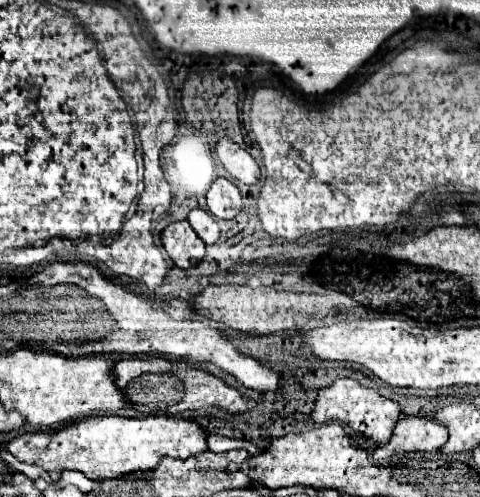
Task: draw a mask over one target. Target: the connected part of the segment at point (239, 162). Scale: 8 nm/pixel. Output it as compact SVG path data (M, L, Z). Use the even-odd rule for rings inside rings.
M222 138L216 144L216 154L234 180L238 180L242 184L258 184L260 166L242 146L238 146L232 140Z

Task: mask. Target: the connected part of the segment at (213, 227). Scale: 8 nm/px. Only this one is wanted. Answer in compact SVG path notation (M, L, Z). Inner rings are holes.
M194 208L194 210L188 214L188 222L190 222L190 226L194 228L194 232L196 232L206 244L214 244L214 242L218 240L220 228L218 228L216 220L214 220L208 212L204 212L204 210L200 210L200 208Z

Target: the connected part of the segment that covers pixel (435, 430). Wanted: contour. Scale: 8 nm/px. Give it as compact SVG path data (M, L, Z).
M402 416L394 428L394 434L388 444L376 448L374 458L382 460L392 456L392 452L430 452L442 448L446 442L446 426L436 422L434 418L420 416Z

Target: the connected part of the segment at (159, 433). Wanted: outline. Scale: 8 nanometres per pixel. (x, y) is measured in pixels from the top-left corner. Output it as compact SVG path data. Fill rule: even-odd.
M88 416L60 432L26 432L6 444L6 450L20 462L44 468L50 478L58 478L62 470L78 470L90 480L116 478L134 470L152 470L162 456L190 458L208 450L208 432L194 420L176 416Z

